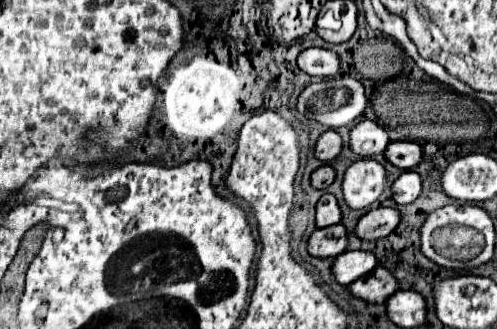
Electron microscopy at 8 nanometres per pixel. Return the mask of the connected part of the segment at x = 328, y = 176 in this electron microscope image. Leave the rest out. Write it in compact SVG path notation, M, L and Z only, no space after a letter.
M322 165L312 173L312 187L316 189L326 189L332 185L332 181L336 179L336 171L332 165Z

